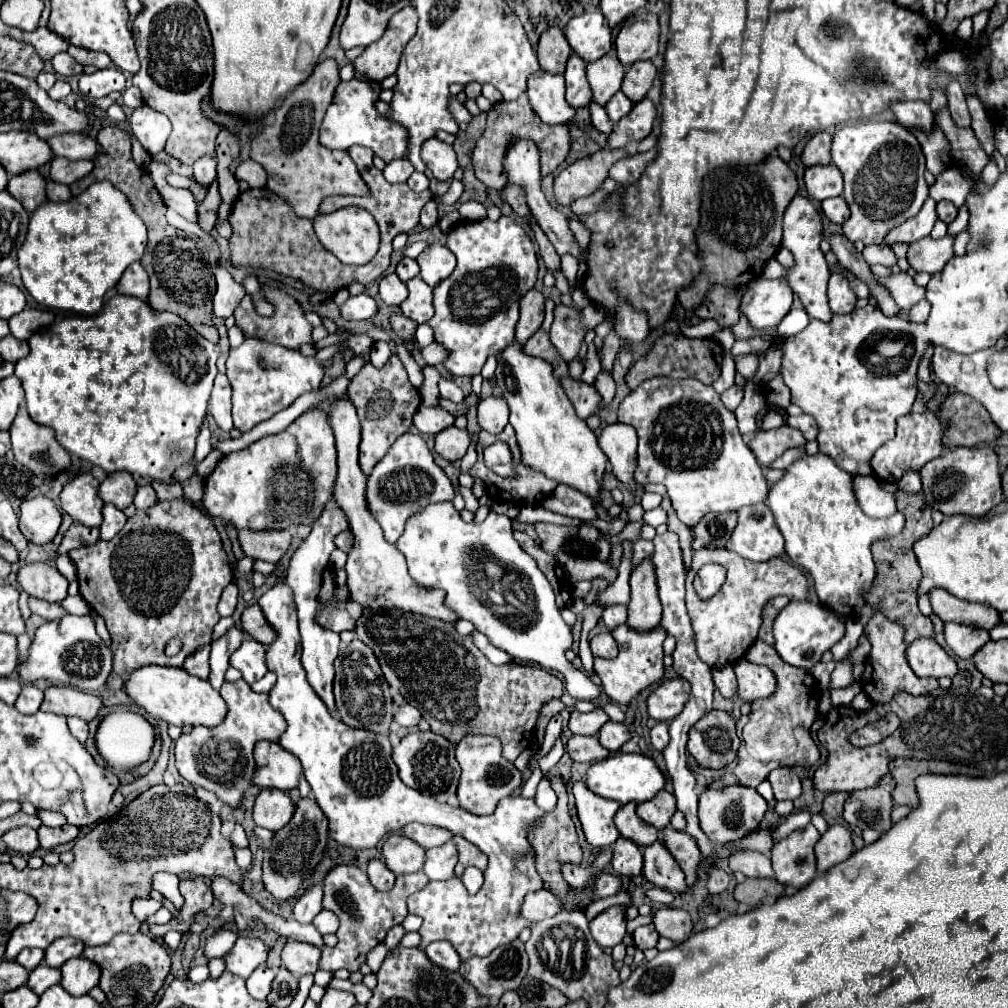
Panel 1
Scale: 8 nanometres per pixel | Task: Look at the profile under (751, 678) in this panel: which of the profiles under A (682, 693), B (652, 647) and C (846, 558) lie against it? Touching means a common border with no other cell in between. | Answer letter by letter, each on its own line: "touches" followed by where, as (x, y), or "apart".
A: apart
B: apart
C: apart

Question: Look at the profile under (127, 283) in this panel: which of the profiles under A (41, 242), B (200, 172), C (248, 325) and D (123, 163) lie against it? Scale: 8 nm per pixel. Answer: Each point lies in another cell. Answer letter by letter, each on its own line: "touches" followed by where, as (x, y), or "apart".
A: touches (124, 271)
B: apart
C: apart
D: touches (148, 278)

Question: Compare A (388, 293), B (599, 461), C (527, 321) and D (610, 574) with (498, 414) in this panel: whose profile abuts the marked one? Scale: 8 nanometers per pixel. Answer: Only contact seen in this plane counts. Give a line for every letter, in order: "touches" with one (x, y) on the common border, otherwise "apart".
A: apart
B: touches (507, 406)
C: apart
D: apart

